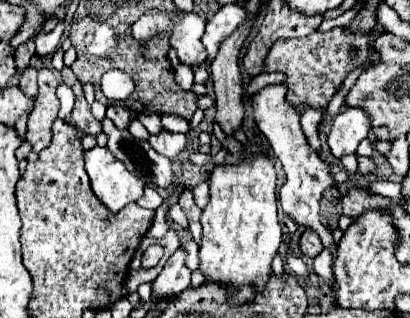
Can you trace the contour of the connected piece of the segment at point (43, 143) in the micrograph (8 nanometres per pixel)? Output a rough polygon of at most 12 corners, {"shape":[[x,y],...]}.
{"shape":[[38,70],[36,106],[28,116],[26,142],[42,152],[58,116],[58,80]]}

